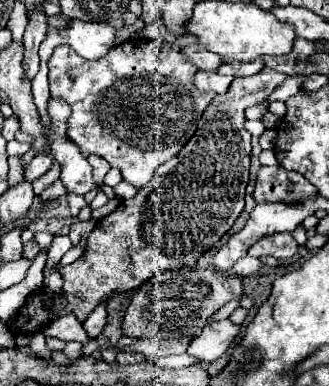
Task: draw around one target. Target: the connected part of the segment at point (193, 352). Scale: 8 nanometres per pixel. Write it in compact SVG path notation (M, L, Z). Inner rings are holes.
M229 320L213 322L213 324L205 326L201 336L197 336L187 346L187 354L201 362L213 362L225 354L225 350L233 344L239 330L241 330L241 326L231 324Z

